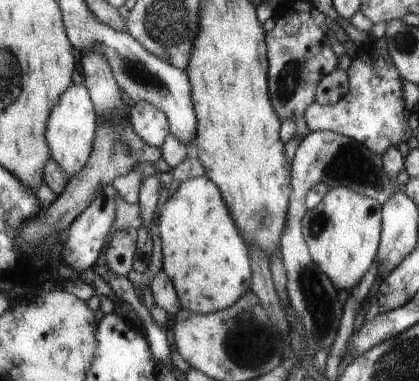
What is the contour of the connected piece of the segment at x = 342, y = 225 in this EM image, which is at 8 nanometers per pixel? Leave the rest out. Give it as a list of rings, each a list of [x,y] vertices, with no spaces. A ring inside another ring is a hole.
[[[332,187],[313,208],[307,209],[302,227],[312,260],[329,276],[338,290],[351,292],[375,262],[379,250],[383,212],[380,201],[343,187]]]

